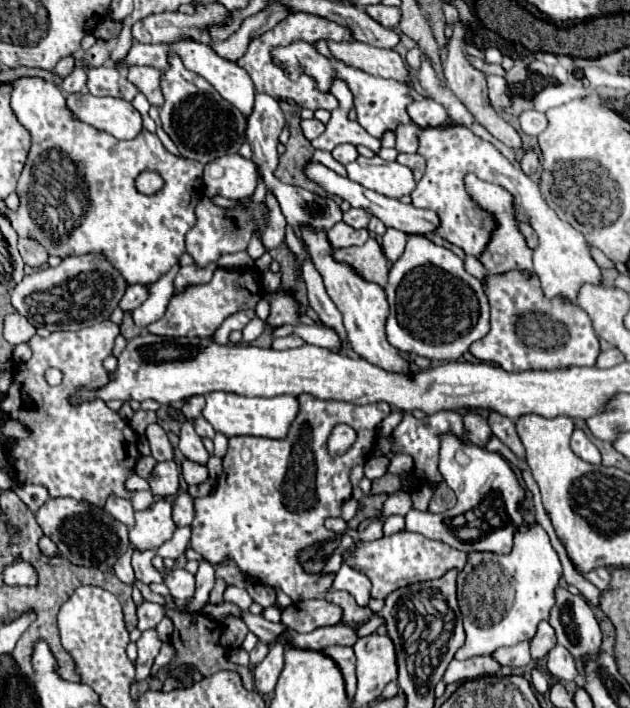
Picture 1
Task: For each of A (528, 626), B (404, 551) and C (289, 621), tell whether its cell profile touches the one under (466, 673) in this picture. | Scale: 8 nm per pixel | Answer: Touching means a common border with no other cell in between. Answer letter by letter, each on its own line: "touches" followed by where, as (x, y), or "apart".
A: touches (470, 657)
B: apart
C: apart

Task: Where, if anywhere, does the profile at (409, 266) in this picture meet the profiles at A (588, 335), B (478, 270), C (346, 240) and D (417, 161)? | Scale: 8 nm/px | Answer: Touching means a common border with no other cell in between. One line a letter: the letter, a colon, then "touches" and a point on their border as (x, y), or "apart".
A: touches (489, 318)
B: touches (472, 273)
C: apart
D: apart

